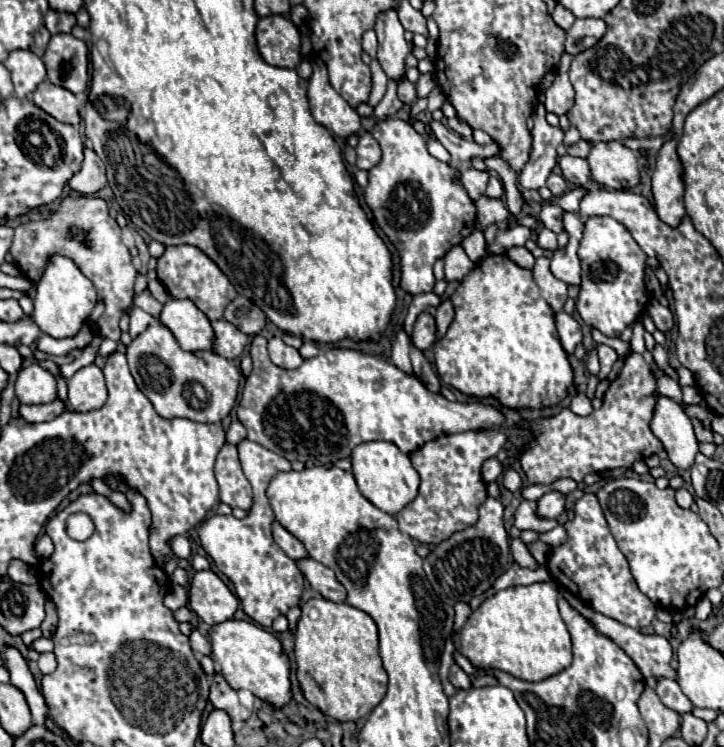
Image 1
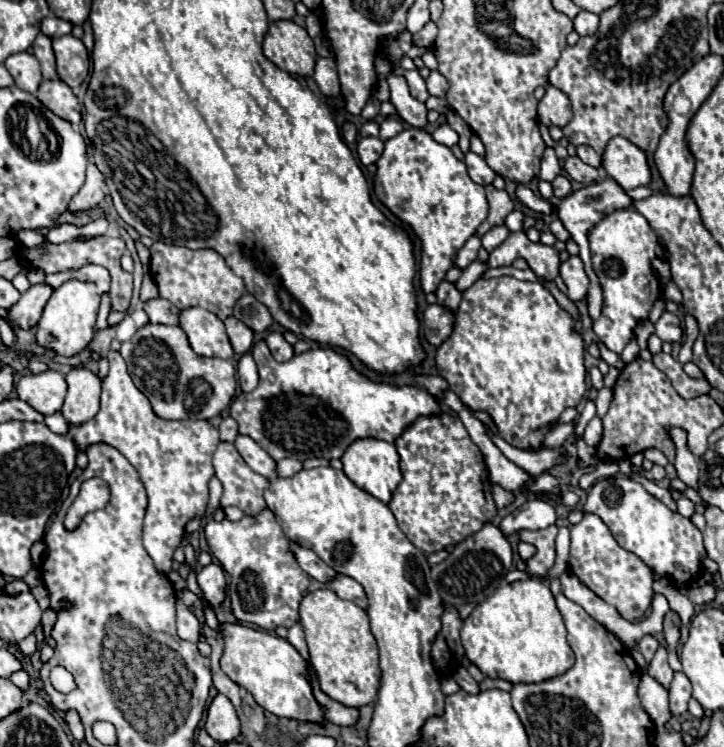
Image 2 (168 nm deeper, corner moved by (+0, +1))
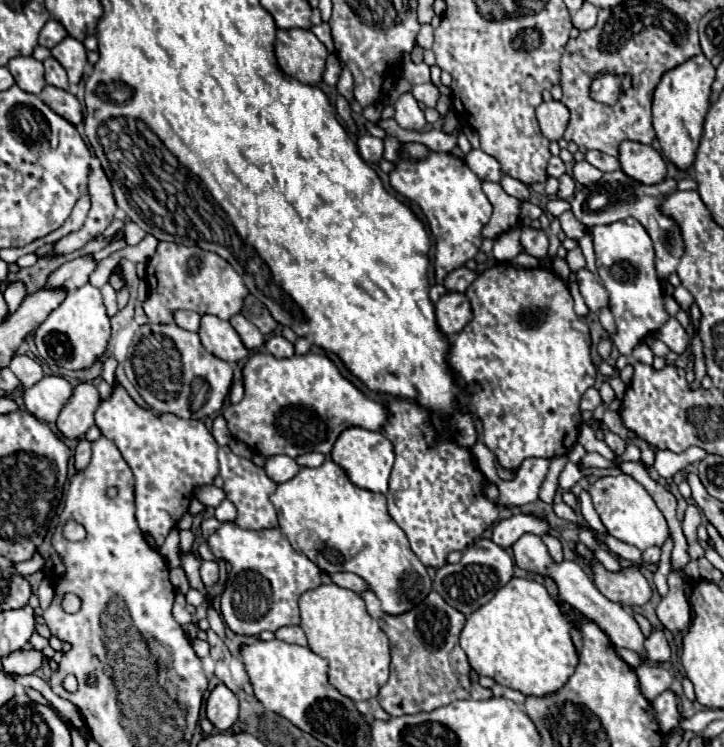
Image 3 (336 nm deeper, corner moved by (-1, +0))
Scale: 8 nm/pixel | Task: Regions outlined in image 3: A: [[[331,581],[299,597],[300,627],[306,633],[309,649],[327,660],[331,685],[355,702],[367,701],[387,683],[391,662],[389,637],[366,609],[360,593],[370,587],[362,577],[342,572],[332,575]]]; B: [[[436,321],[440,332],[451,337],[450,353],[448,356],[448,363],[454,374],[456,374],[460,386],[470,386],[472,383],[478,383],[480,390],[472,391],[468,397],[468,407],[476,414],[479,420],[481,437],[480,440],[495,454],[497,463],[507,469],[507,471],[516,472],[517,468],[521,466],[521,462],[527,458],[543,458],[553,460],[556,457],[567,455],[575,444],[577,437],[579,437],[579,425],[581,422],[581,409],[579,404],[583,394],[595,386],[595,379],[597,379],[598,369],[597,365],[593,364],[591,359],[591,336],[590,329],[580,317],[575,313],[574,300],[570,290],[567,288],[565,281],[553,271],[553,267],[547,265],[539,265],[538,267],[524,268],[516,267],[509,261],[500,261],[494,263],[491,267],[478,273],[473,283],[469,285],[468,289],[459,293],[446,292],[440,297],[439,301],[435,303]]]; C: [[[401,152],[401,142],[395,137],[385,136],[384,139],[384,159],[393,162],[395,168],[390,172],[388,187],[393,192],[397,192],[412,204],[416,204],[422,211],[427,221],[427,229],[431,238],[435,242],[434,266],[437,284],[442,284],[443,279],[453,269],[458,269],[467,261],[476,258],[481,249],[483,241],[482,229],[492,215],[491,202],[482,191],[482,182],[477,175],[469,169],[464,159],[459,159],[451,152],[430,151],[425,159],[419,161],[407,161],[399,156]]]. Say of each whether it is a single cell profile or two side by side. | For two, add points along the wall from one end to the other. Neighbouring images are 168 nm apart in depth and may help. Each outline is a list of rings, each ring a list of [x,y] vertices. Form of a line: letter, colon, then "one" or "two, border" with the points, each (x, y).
A: two, border (332, 583), (335, 582), (359, 594)
B: two, border (465, 292), (464, 294), (470, 303), (472, 316), (460, 331), (451, 337)
C: one

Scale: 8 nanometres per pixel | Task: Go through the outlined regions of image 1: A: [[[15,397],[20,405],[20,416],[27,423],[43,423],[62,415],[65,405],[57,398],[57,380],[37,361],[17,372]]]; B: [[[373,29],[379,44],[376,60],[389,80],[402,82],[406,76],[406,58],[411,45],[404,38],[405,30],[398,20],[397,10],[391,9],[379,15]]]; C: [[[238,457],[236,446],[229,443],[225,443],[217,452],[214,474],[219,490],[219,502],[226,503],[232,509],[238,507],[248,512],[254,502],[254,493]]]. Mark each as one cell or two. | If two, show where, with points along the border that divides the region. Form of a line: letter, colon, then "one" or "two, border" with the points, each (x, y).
A: two, border (56, 397), (50, 402), (43, 402), (41, 404), (22, 404)
B: one
C: one

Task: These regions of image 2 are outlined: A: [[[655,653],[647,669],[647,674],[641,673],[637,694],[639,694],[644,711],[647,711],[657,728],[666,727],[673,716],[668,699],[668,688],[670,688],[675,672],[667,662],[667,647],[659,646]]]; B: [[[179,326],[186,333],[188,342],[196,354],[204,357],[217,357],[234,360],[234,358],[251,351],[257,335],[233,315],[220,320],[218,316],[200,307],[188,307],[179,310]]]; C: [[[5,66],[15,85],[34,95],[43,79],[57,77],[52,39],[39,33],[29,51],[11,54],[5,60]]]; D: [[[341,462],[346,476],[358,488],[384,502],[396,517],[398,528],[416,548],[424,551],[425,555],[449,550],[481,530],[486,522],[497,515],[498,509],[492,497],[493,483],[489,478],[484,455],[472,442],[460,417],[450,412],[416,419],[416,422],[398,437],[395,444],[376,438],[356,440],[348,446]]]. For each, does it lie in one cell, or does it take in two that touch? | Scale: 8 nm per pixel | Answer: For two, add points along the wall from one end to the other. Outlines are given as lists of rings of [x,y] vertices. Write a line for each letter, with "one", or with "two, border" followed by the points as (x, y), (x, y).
A: two, border (647, 674), (651, 675), (667, 690)
B: two, border (223, 320), (225, 334), (236, 356)
C: two, border (30, 49), (39, 64), (43, 78)
D: two, border (395, 444), (402, 476), (387, 505)

